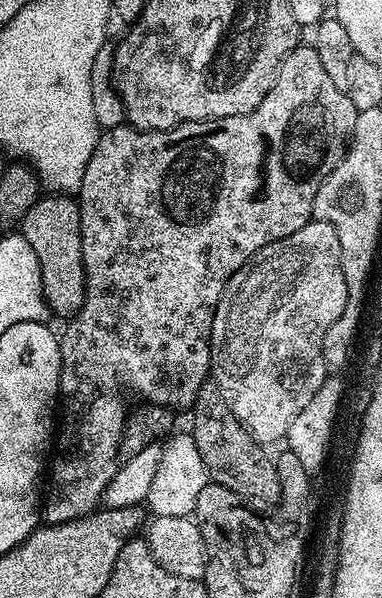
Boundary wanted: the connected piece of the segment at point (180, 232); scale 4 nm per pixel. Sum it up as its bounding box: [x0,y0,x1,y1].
[44,44,358,524]

